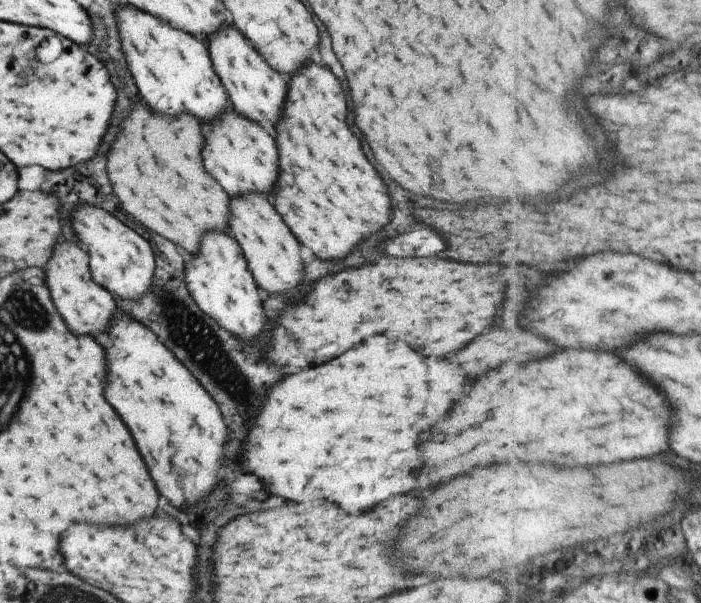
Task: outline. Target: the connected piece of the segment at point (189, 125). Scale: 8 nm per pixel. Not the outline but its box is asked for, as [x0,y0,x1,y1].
[108,106,230,254]

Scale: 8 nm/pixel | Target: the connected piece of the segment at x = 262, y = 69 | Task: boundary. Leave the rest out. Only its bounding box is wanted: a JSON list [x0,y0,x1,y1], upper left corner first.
[205,23,288,134]

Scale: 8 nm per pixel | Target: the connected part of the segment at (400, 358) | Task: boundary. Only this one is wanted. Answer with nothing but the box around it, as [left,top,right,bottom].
[242,336,472,514]

